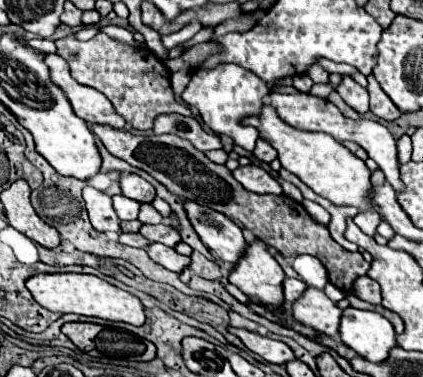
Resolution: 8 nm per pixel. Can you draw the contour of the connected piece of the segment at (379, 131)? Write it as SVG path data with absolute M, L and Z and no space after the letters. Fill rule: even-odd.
M270 93L270 105L278 111L278 115L290 123L292 127L296 129L304 129L304 131L324 131L328 135L332 135L336 141L344 143L344 141L354 141L358 143L370 159L374 159L378 163L378 167L382 169L386 181L394 187L394 191L400 191L404 185L400 181L400 175L398 175L398 157L396 157L396 141L392 137L392 133L376 123L376 121L370 121L370 119L346 119L336 105L332 105L330 101L326 99L320 99L320 97L314 97L314 95L302 95L302 93L296 93L296 95L284 95L284 93Z

